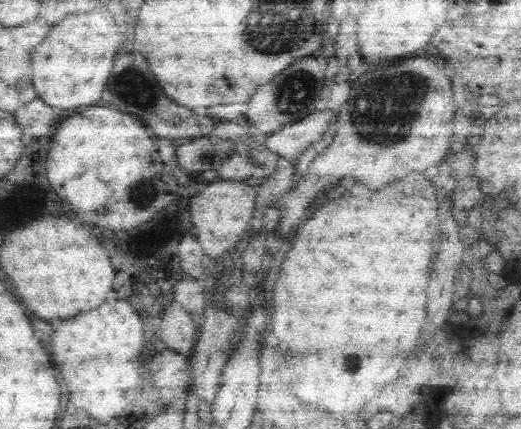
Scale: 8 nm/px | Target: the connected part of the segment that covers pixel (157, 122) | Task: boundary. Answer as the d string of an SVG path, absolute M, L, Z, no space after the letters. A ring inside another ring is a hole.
M117 55L115 57L115 71L109 77L107 91L111 91L111 105L119 111L125 111L129 115L135 115L139 121L143 121L147 127L151 127L159 137L169 137L169 140L186 138L193 139L212 134L215 129L217 118L210 118L203 111L193 115L191 109L179 107L173 101L169 101L153 73L149 71L149 65L145 57L137 55Z

